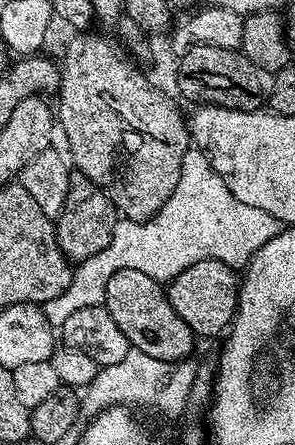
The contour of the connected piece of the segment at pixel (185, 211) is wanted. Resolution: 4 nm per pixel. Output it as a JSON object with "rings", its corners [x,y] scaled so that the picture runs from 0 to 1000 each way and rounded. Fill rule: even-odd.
{"rings":[[[647,335],[624,353],[610,407],[597,407],[583,443],[569,443],[546,470],[488,501],[403,490],[380,524],[380,542],[353,551],[325,578],[298,578],[281,591],[261,593],[244,640],[231,640],[203,667],[176,667],[176,676],[149,683],[156,717],[176,737],[197,739],[268,694],[349,688],[366,622],[407,604],[502,613],[502,622],[563,640],[624,613],[637,596],[664,596],[664,587],[729,582],[797,604],[831,602],[861,571],[922,533],[936,533],[946,517],[942,494],[895,479],[895,470],[800,452],[773,416],[759,416],[759,407],[729,389],[698,342]]]}

